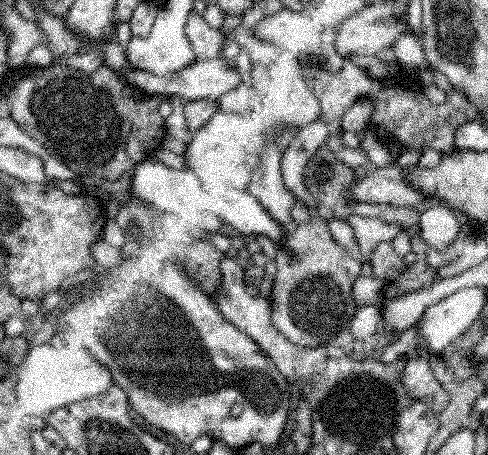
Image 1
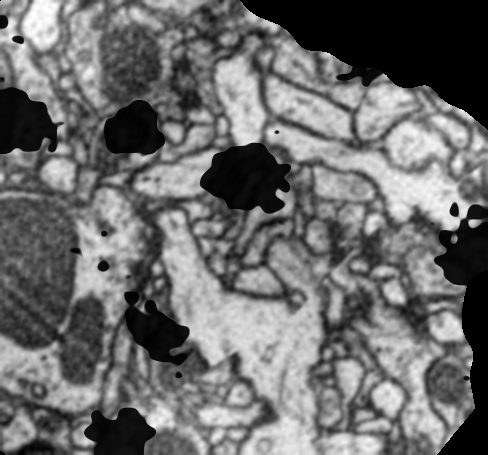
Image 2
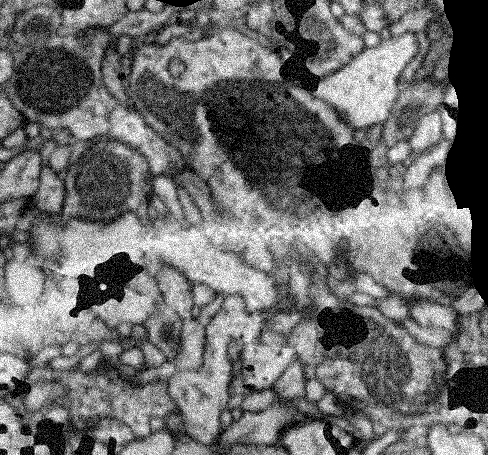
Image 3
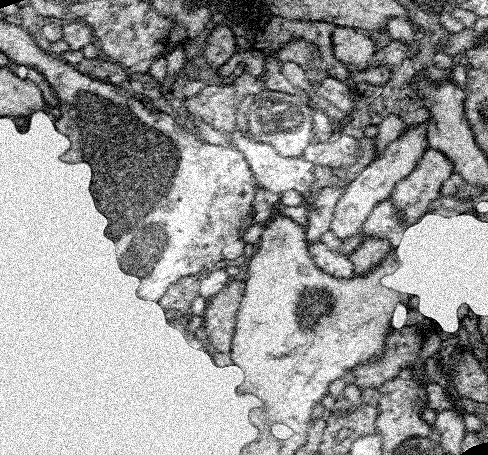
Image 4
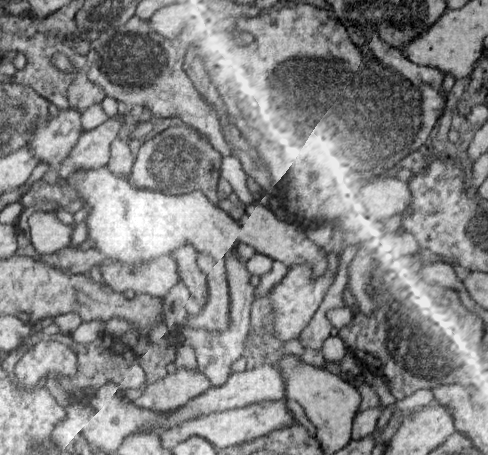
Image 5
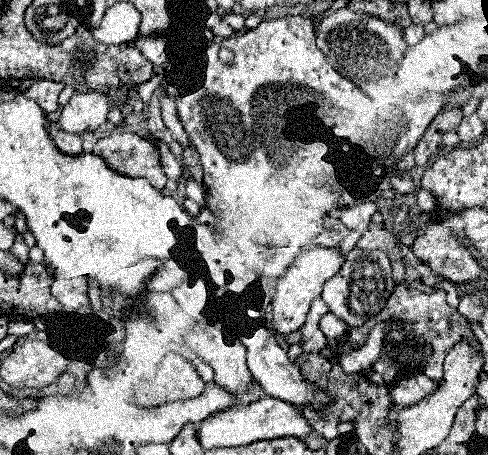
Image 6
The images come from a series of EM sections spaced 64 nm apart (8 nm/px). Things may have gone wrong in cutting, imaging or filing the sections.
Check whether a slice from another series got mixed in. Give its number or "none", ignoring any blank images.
none

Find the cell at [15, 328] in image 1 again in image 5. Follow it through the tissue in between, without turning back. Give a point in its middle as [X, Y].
[479, 114]

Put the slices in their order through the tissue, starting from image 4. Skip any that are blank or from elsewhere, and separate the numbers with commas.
4, 6, 2, 5, 3, 1

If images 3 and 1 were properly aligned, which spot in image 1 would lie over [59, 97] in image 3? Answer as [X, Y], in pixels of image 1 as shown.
[355, 392]

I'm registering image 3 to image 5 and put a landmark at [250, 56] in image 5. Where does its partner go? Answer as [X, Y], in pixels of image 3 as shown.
[188, 82]

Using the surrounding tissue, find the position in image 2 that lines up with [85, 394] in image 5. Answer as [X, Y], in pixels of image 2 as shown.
[421, 226]

